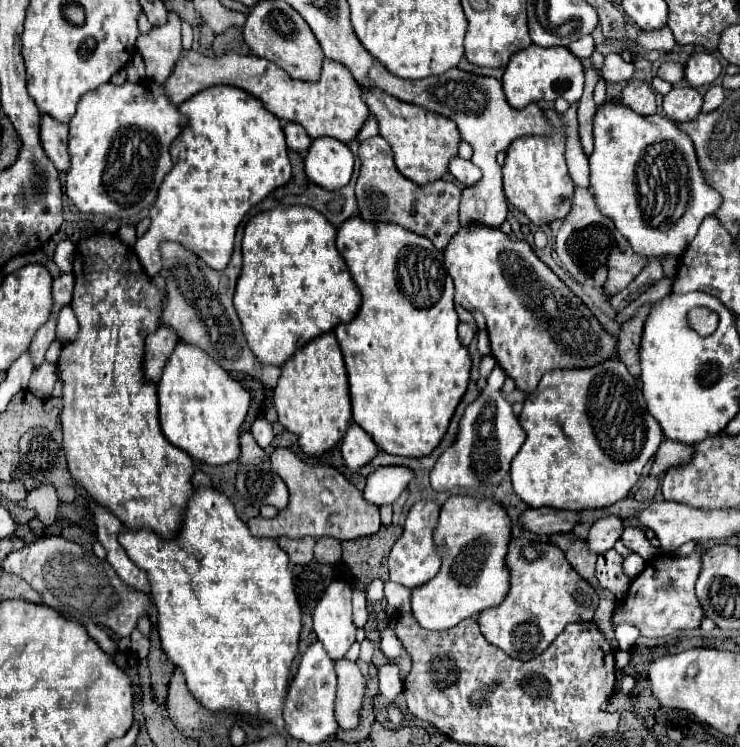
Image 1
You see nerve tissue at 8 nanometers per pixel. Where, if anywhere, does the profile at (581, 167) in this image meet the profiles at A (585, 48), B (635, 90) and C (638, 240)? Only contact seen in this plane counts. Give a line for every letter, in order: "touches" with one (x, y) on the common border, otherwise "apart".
A: apart
B: apart
C: touches (589, 172)

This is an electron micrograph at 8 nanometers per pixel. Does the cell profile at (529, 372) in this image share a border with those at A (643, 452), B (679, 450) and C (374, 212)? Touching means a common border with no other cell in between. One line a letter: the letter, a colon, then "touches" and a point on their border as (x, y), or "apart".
A: touches (571, 368)
B: apart
C: touches (451, 237)

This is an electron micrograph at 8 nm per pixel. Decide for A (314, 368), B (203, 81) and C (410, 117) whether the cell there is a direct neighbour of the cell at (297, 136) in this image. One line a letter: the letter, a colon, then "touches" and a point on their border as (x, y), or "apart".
A: apart
B: touches (302, 126)
C: apart

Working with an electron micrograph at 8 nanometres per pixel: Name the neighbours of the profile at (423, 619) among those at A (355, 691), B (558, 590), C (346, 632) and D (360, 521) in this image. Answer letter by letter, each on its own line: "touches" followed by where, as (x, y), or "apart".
A: apart
B: touches (509, 580)
C: apart
D: apart

